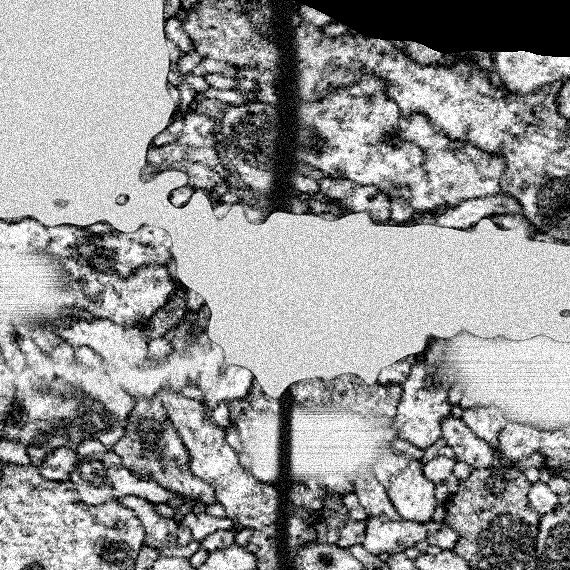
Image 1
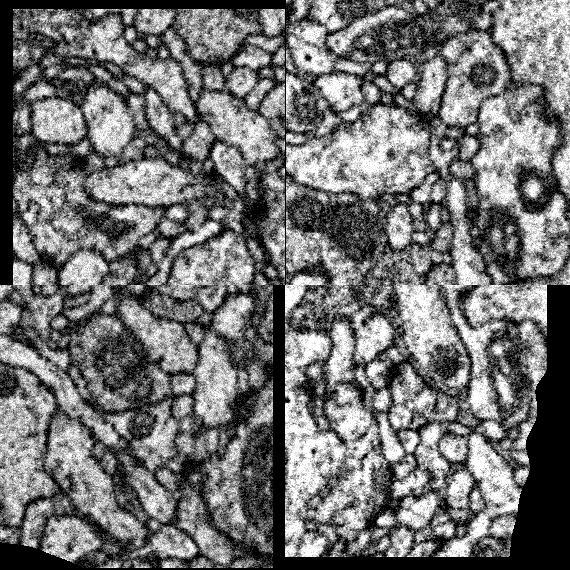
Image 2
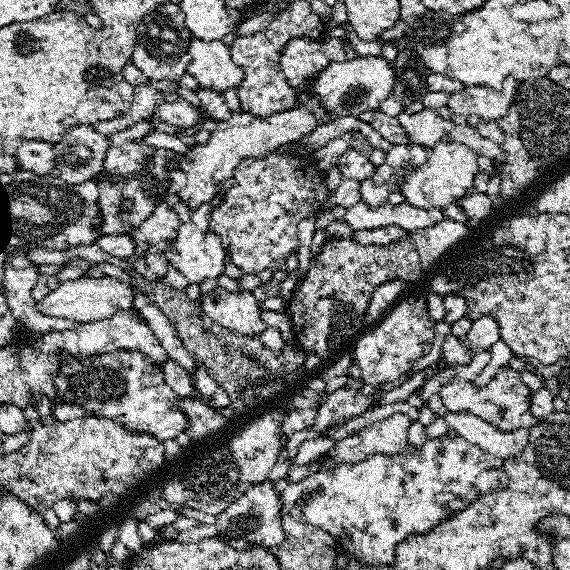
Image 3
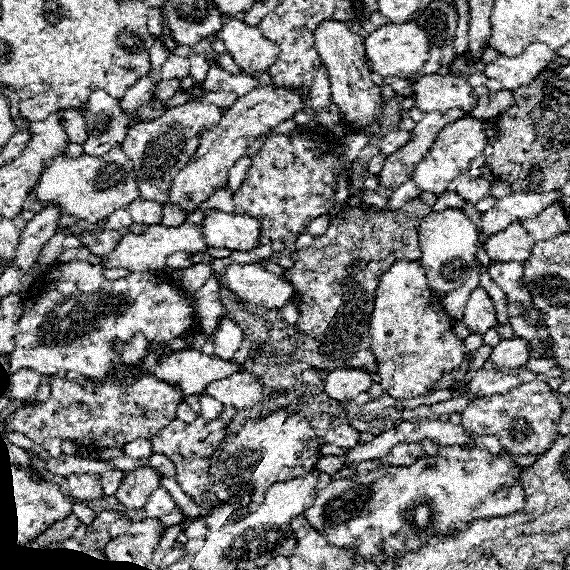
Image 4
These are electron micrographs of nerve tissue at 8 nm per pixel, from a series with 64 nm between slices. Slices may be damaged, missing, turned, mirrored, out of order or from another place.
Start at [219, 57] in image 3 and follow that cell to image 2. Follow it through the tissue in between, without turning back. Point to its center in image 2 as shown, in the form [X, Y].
[84, 273]

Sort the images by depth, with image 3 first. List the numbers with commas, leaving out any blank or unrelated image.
3, 1, 4, 2

